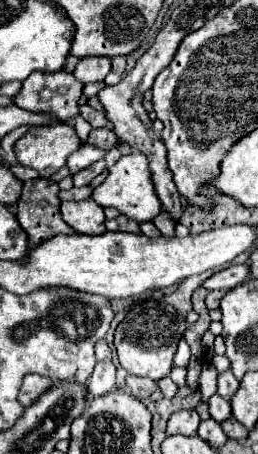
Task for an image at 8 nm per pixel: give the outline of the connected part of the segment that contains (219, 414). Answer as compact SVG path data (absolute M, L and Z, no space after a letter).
M213 394L207 402L209 402L209 414L211 414L213 420L223 422L223 420L231 418L231 406L229 406L229 400L221 398L219 394Z

